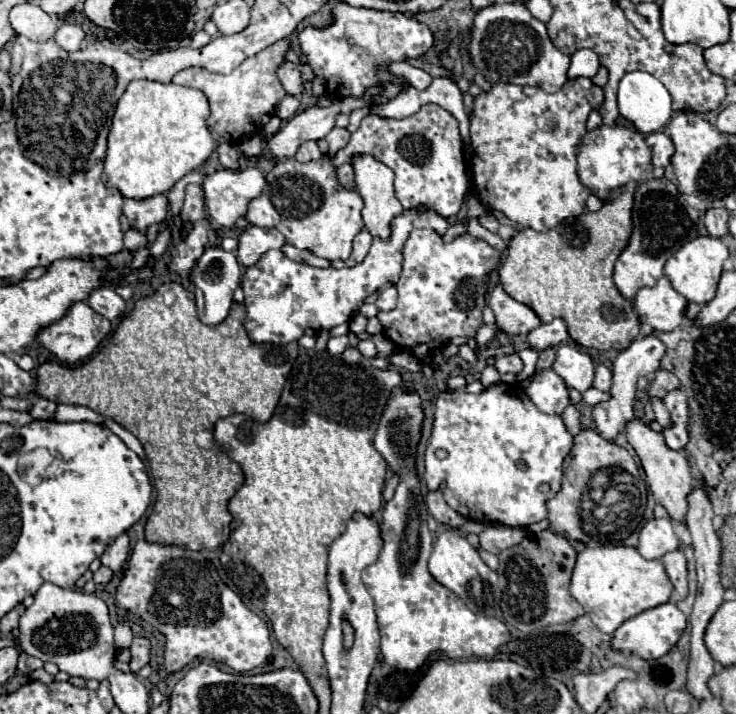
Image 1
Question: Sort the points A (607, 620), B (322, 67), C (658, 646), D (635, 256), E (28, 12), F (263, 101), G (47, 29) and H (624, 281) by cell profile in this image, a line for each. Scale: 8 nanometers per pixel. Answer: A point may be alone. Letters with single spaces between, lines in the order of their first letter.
A
B
C
D H
E G
F

